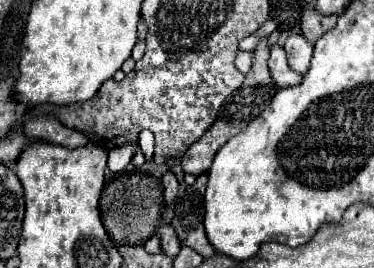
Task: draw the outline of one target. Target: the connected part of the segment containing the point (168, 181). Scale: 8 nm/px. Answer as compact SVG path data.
M166 173L162 177L162 185L164 185L164 199L166 199L166 205L172 205L174 203L174 197L178 193L178 181L174 177L174 173Z

